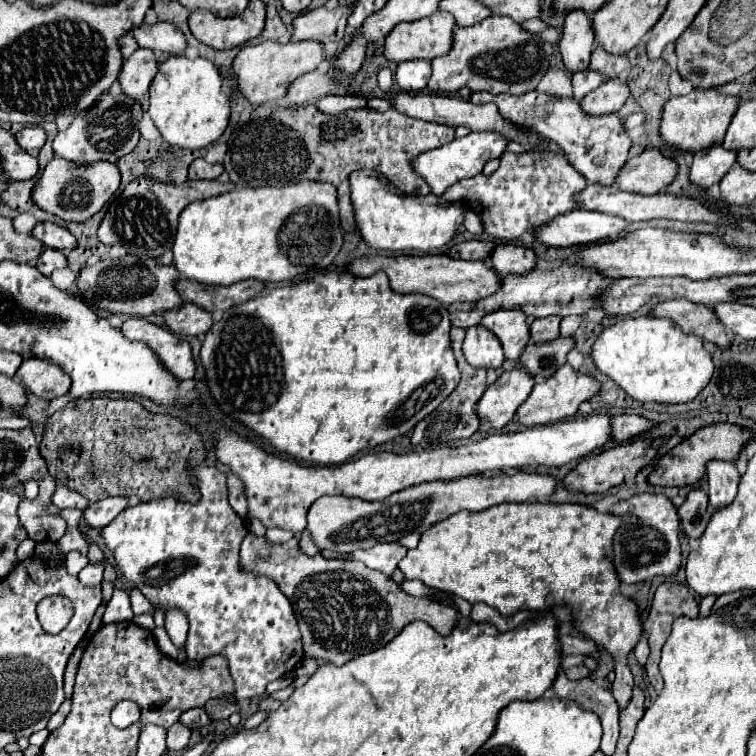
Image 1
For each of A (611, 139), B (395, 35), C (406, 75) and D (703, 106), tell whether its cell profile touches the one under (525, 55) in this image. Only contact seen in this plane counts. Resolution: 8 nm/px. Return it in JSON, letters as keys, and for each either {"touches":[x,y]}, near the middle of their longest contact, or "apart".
{"A":{"touches":[503,93]},"B":{"touches":[449,49]},"C":{"touches":[430,75]},"D":"apart"}

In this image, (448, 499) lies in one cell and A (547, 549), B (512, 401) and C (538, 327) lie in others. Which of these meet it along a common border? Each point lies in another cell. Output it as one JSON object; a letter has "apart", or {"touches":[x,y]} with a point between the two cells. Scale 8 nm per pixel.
{"A":{"touches":[476,510]},"B":"apart","C":"apart"}

